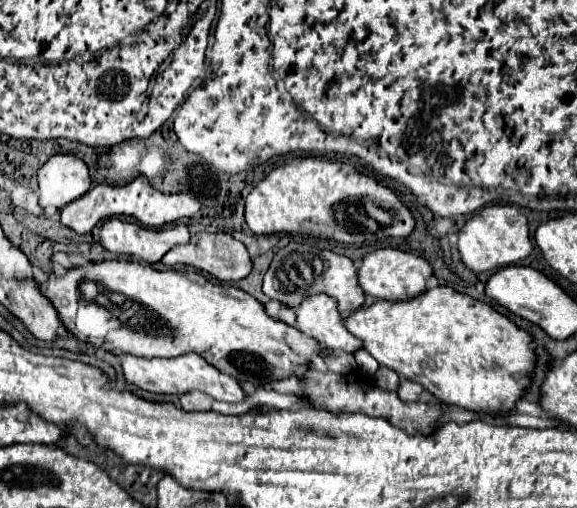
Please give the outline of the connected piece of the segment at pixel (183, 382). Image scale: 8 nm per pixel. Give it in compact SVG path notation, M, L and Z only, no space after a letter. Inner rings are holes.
M187 353L187 355L171 357L171 359L141 359L141 357L133 357L133 355L119 355L119 363L123 369L125 381L143 391L149 391L149 393L181 395L181 393L199 389L199 391L211 395L213 399L227 401L227 403L237 403L237 401L245 399L243 389L239 387L239 383L233 377L213 369L213 365L209 365L205 359L197 357L197 353Z

